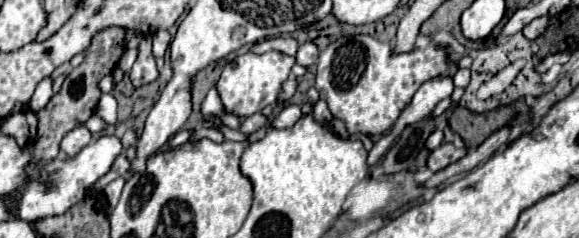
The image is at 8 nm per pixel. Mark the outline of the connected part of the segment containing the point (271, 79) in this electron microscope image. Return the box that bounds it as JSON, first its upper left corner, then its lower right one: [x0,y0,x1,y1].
[216,51,296,117]

